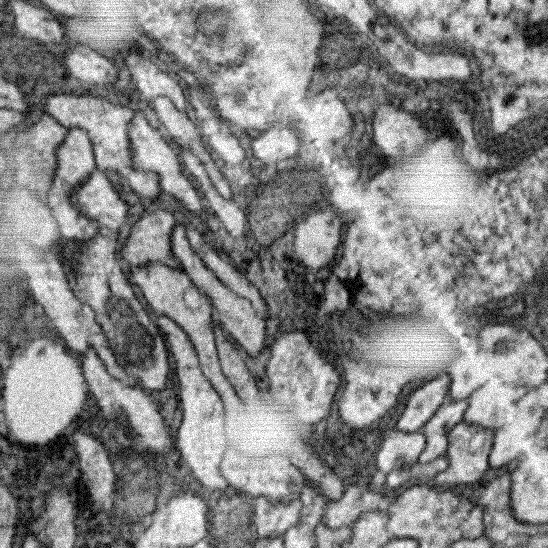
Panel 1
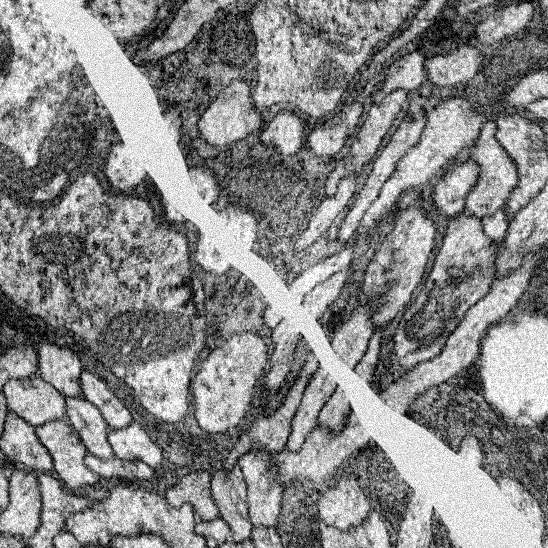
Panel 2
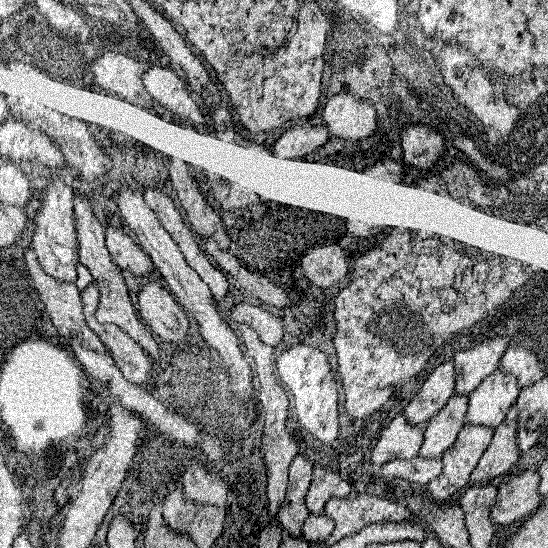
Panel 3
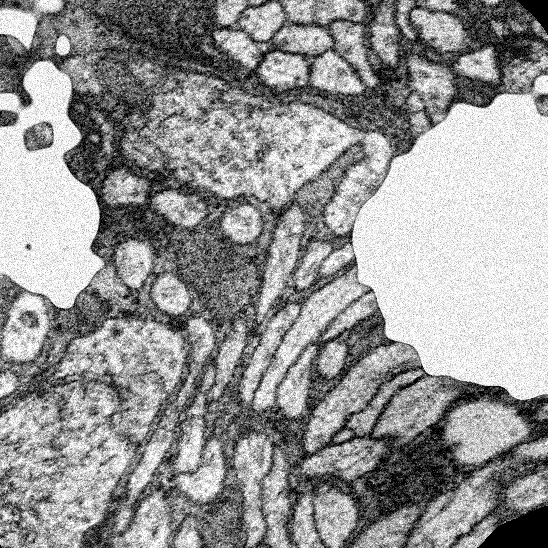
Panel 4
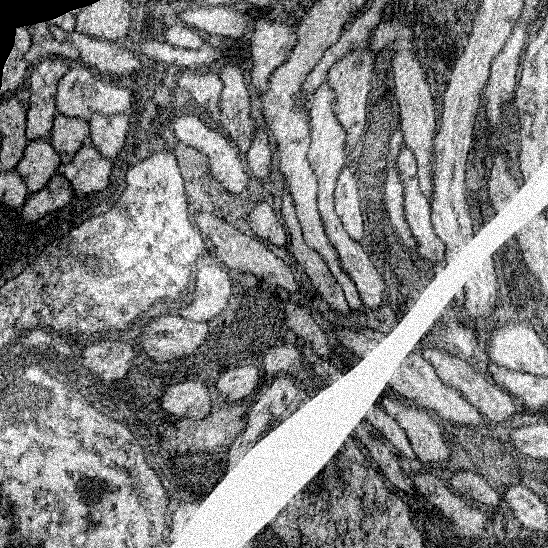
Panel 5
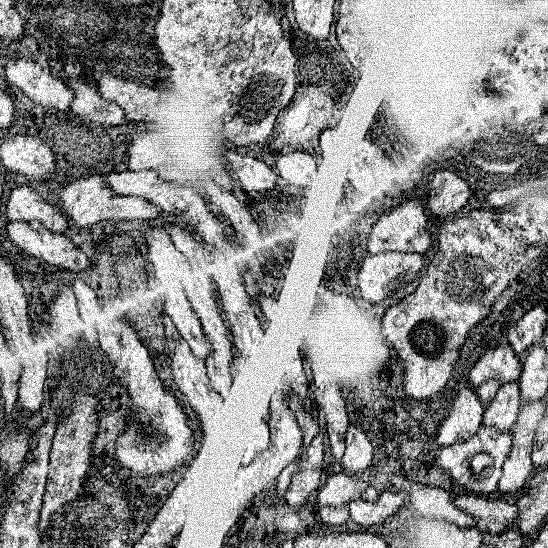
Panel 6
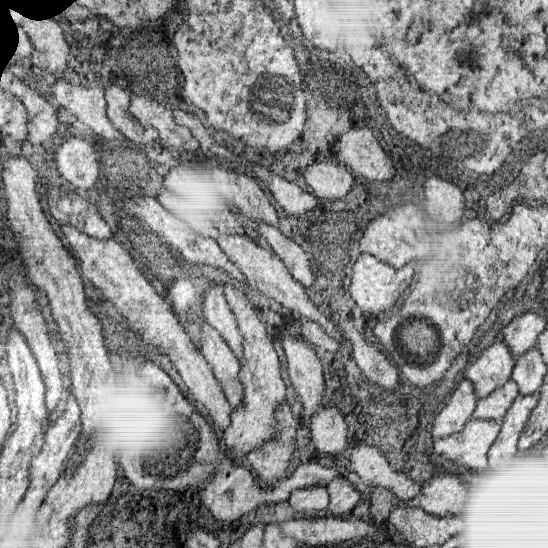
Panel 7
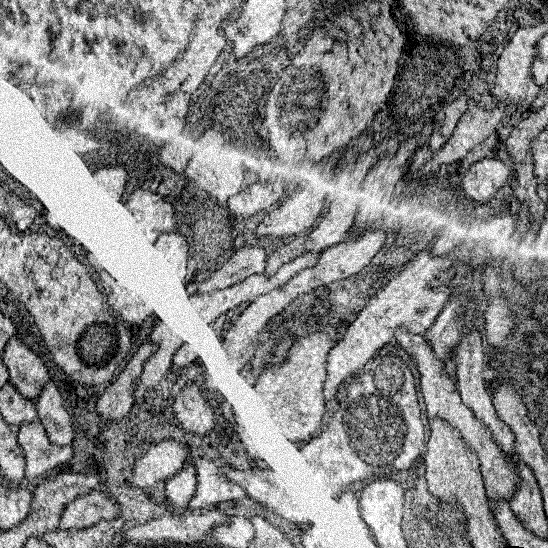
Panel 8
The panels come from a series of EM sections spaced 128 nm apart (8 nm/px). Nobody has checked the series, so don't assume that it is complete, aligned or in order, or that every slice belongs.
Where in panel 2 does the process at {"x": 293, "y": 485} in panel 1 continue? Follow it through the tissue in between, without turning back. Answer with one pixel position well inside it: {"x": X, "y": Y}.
{"x": 321, "y": 454}

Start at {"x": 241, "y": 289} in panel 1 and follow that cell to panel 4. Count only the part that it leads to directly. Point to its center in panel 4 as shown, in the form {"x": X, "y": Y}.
{"x": 305, "y": 274}

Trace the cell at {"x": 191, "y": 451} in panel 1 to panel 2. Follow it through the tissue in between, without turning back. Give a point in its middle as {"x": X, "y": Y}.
{"x": 334, "y": 412}

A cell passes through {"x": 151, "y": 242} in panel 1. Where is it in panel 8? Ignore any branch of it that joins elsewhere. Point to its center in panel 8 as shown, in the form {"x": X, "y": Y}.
{"x": 287, "y": 402}

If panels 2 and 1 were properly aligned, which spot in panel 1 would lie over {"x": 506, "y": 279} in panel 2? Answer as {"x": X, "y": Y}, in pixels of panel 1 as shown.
{"x": 71, "y": 304}

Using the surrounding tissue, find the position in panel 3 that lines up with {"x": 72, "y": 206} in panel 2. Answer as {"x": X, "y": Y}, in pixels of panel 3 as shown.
{"x": 467, "y": 176}

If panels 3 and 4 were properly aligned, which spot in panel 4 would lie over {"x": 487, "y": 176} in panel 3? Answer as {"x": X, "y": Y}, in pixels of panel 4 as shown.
{"x": 108, "y": 134}

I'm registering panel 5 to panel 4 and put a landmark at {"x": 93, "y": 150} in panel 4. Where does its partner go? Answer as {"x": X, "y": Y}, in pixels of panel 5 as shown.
{"x": 52, "y": 364}

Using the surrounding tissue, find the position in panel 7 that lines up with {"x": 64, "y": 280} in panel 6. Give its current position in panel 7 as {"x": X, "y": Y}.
{"x": 91, "y": 280}

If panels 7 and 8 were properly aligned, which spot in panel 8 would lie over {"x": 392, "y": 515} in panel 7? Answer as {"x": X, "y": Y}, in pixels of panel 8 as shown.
{"x": 125, "y": 524}

